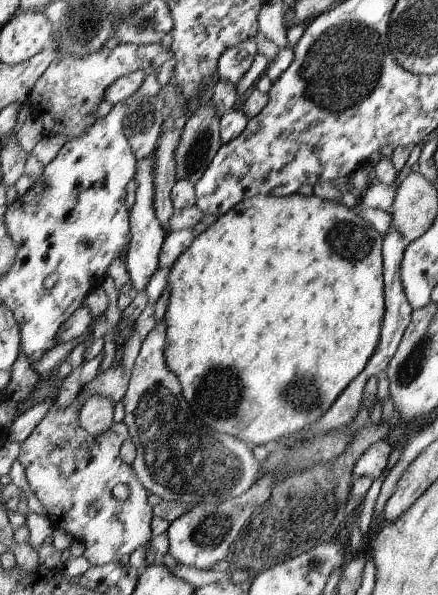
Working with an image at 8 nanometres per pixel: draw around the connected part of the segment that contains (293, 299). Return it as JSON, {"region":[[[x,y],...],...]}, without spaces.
{"region":[[[298,192],[284,197],[254,195],[225,212],[205,231],[199,233],[170,268],[169,304],[164,315],[168,336],[166,363],[178,377],[183,398],[189,403],[190,410],[208,427],[253,446],[277,442],[283,435],[309,428],[321,419],[354,378],[363,372],[379,342],[381,322],[385,314],[381,242],[381,234],[363,218],[359,218],[351,208],[343,206],[343,203]]]}

